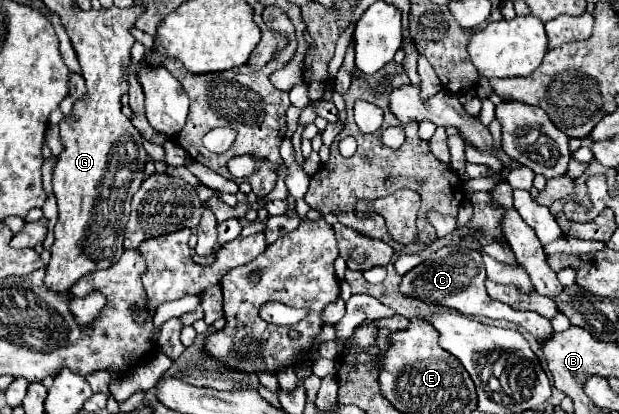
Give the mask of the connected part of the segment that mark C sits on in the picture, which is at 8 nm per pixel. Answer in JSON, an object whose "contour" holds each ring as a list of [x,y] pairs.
{"contour":[[[442,247],[436,253],[432,253],[424,263],[420,263],[412,271],[408,271],[402,277],[400,287],[402,287],[404,295],[414,295],[416,299],[426,299],[426,303],[458,309],[462,315],[512,321],[516,325],[522,325],[524,329],[528,329],[536,339],[544,339],[546,335],[550,335],[552,325],[548,319],[544,319],[542,315],[532,313],[532,311],[514,311],[512,307],[506,307],[504,303],[492,301],[486,293],[484,281],[486,281],[486,271],[484,271],[484,263],[482,263],[482,257],[478,251],[472,251],[472,249],[454,251],[454,249]]]}

